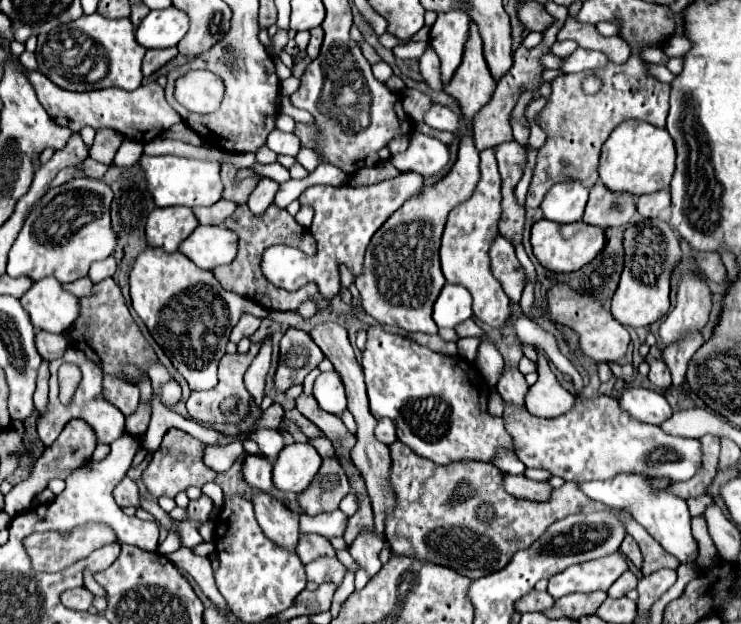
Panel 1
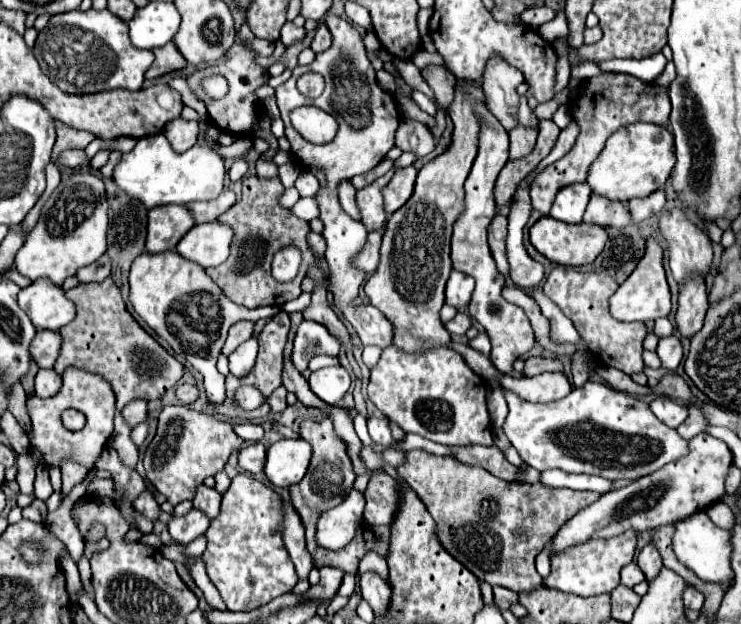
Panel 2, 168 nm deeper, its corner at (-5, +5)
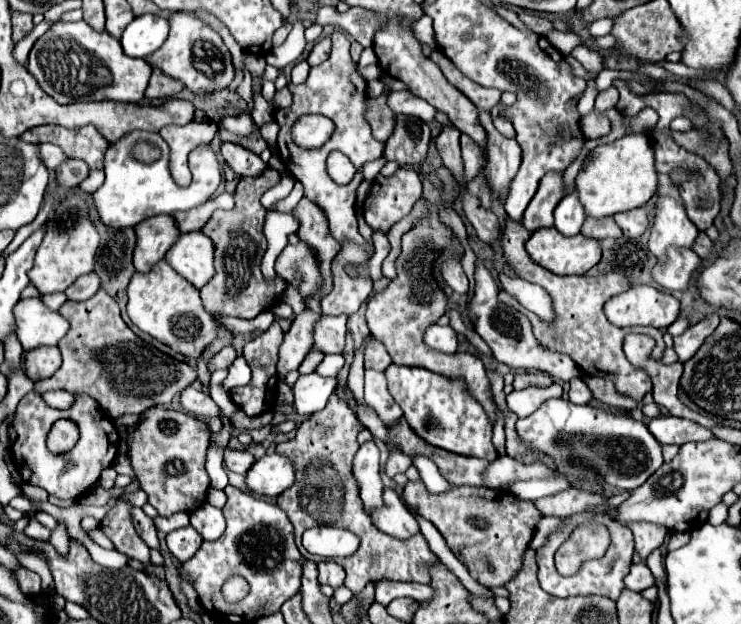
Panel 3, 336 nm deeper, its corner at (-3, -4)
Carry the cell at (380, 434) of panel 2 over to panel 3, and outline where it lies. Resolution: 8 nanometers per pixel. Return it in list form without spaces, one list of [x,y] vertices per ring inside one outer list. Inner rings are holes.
[[[373,441],[359,447],[353,459],[353,477],[359,485],[359,497],[365,511],[371,515],[383,505],[383,483],[379,475],[379,449]]]

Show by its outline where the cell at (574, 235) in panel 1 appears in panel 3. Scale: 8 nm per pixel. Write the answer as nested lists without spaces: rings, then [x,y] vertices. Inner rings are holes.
[[[539,229],[527,241],[529,257],[555,275],[585,275],[599,259],[601,249],[595,239],[583,235],[565,237],[557,229]]]

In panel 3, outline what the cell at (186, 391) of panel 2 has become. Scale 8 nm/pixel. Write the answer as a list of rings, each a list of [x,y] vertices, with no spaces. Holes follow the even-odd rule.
[[[187,387],[181,393],[181,405],[191,415],[199,415],[199,417],[219,417],[221,415],[221,409],[217,407],[217,403],[209,395],[193,387]]]

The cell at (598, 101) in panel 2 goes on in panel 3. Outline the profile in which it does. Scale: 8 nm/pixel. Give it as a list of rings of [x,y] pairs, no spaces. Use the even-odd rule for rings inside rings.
[[[547,173],[535,197],[531,199],[529,207],[525,209],[525,215],[521,223],[533,233],[543,227],[553,227],[553,209],[563,199],[563,175],[559,173]]]

